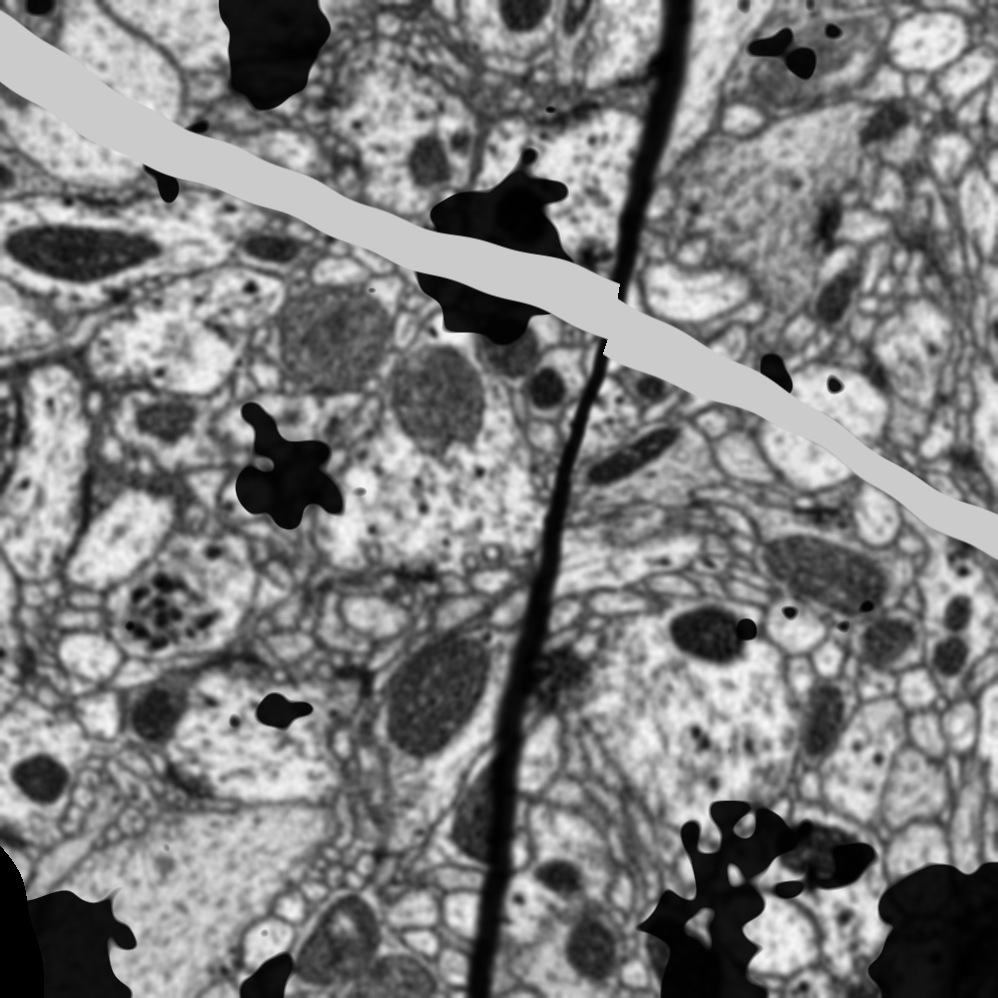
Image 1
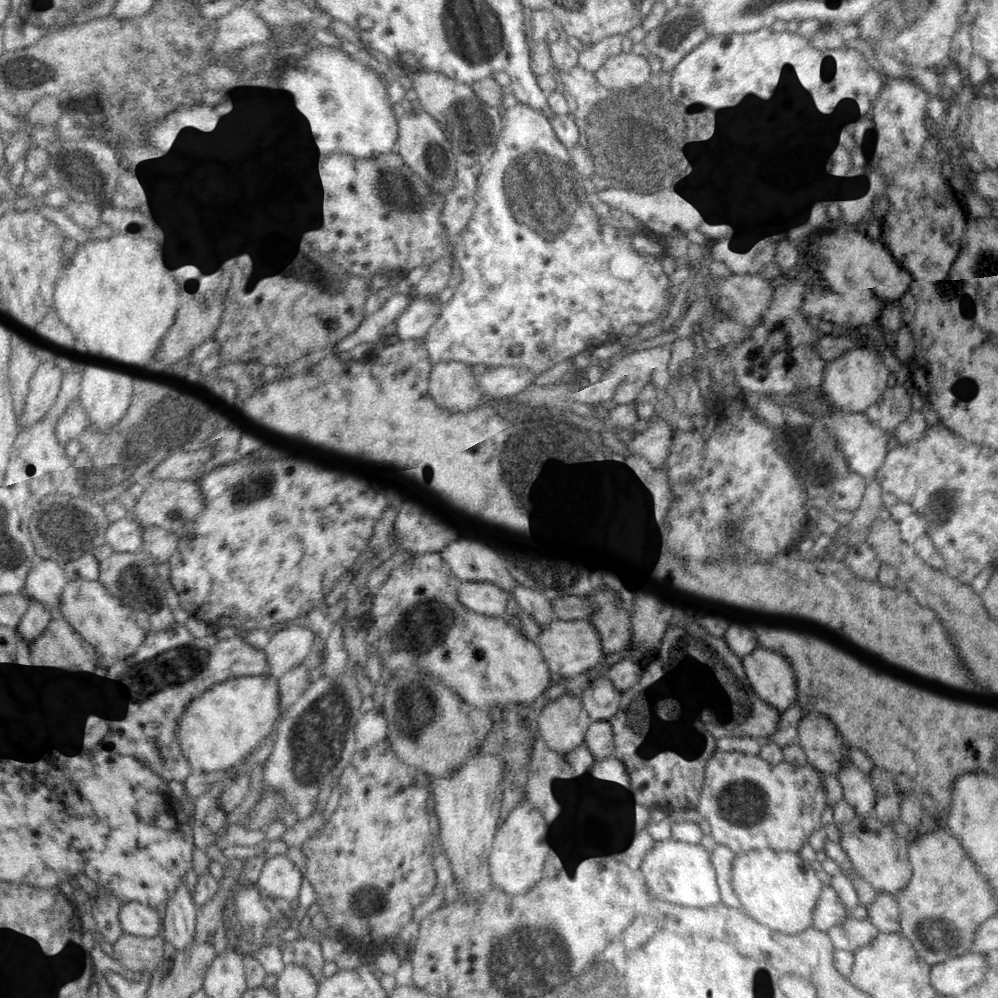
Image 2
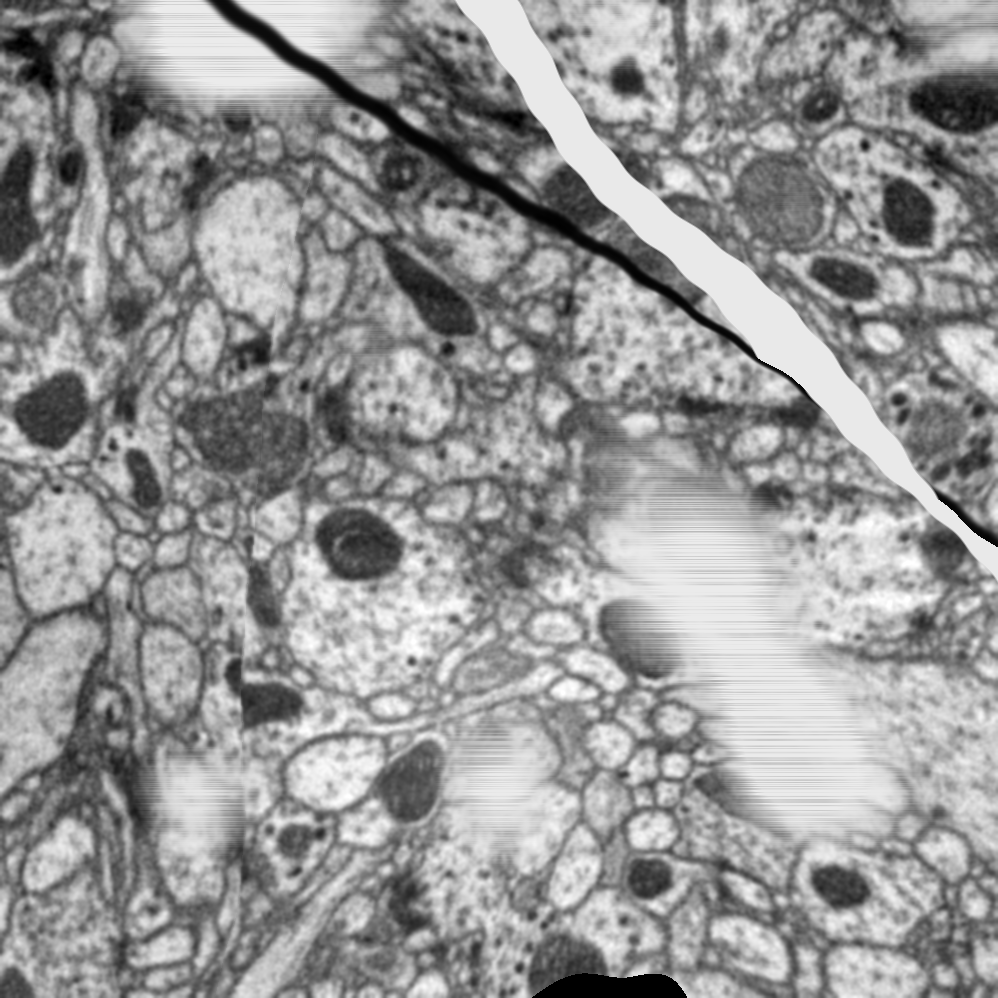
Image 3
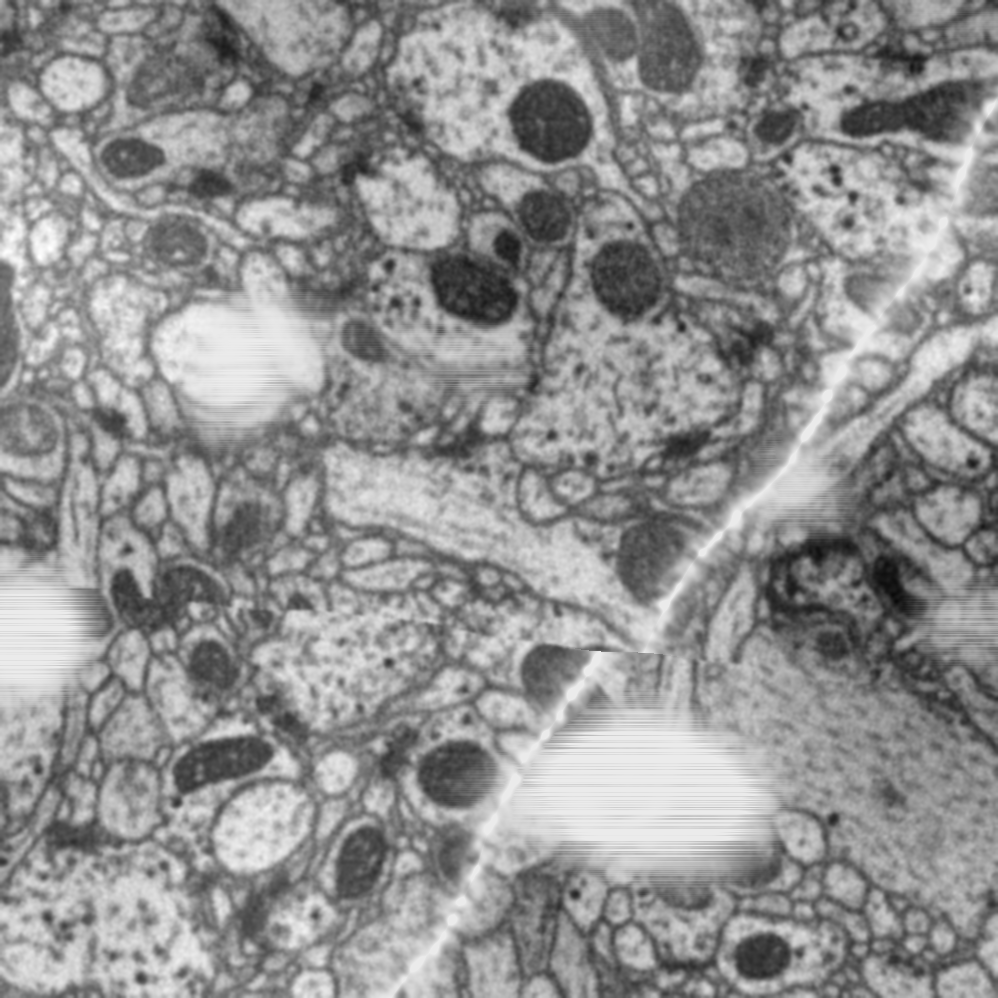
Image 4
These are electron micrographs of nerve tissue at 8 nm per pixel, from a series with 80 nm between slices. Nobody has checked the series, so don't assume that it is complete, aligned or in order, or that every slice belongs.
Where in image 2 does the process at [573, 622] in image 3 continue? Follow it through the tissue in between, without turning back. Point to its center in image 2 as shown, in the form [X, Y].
[420, 528]

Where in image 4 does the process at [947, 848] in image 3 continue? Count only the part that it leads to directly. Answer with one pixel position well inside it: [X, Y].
[842, 883]

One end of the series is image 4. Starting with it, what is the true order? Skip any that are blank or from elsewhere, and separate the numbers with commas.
4, 2, 1, 3

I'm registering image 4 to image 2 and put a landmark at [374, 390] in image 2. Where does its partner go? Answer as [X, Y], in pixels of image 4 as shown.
[462, 483]

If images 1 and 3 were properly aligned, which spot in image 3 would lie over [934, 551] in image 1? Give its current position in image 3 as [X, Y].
[154, 400]

